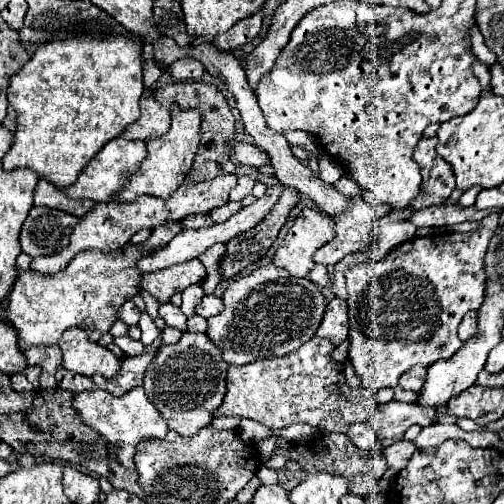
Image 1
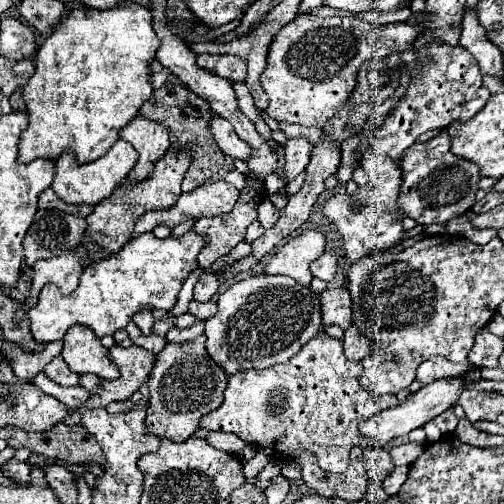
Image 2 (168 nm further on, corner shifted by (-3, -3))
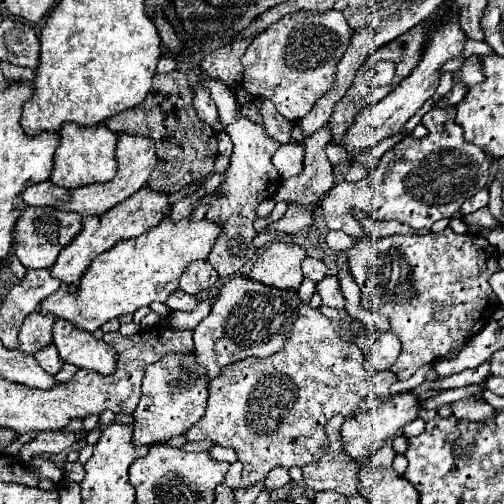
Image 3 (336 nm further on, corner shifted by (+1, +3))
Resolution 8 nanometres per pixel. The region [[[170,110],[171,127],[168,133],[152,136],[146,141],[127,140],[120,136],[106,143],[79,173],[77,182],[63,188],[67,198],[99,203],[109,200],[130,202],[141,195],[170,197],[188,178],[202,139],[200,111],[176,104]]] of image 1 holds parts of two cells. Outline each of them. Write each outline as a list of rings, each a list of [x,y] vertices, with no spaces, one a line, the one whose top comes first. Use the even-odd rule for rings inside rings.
[[[173,104],[170,110],[171,127],[169,132],[147,138],[147,154],[141,162],[141,167],[129,177],[128,183],[112,200],[130,202],[135,201],[141,195],[154,195],[167,199],[188,178],[202,139],[202,116],[200,116],[200,111],[194,110],[194,108],[182,108],[176,104]]]
[[[123,136],[116,137],[106,143],[99,153],[89,160],[87,167],[79,173],[77,182],[63,188],[62,191],[70,199],[87,199],[96,203],[112,200],[128,183],[129,177],[141,167],[146,154],[146,141],[127,140]]]

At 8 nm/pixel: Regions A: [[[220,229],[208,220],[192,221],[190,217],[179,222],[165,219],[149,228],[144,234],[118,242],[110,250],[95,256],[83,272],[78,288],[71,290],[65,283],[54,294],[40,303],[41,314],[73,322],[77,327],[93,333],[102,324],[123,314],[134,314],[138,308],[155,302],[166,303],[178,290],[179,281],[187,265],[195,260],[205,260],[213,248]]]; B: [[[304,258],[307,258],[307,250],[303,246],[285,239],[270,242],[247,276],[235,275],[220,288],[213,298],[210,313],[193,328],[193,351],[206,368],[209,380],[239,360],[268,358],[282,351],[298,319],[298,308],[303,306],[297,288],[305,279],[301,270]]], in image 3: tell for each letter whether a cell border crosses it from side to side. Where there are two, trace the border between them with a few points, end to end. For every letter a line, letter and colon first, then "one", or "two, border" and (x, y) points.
A: one
B: two, border (246, 276), (262, 281), (269, 286), (296, 290)

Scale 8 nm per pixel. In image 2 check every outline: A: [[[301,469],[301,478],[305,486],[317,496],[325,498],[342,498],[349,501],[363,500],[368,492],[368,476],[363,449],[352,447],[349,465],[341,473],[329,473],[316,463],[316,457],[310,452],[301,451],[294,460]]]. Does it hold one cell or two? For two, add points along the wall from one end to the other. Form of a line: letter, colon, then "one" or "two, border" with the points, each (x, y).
A: one

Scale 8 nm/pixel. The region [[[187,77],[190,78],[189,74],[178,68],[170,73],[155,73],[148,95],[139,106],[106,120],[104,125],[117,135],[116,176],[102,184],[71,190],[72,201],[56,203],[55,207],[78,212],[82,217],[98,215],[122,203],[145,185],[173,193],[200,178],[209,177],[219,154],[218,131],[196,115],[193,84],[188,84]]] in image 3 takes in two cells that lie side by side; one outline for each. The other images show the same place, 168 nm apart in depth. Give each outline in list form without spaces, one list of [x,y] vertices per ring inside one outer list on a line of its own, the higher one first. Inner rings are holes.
[[[175,69],[170,73],[155,73],[145,100],[134,108],[123,110],[104,122],[111,132],[130,133],[153,138],[157,144],[158,161],[149,176],[147,185],[152,189],[182,190],[196,180],[205,180],[214,169],[219,154],[216,128],[207,126],[196,115],[193,105],[193,84],[188,84],[189,74]]]
[[[120,133],[117,135],[116,161],[118,162],[118,170],[114,178],[102,184],[91,184],[71,190],[72,201],[56,203],[55,207],[65,211],[78,212],[83,217],[102,214],[114,205],[122,203],[124,199],[129,198],[147,185],[149,176],[158,161],[157,144],[153,138],[148,136]]]

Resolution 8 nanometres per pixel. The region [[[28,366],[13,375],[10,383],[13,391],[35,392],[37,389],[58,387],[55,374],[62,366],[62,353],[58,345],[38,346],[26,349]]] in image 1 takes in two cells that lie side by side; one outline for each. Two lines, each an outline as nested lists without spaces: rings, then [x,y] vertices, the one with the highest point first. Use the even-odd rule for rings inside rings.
[[[58,345],[38,346],[26,349],[28,366],[39,365],[42,372],[40,376],[40,388],[53,389],[58,387],[55,374],[62,366],[62,353]]]
[[[39,365],[27,366],[23,371],[10,375],[10,383],[13,391],[35,392],[40,389],[40,376],[42,369]]]

